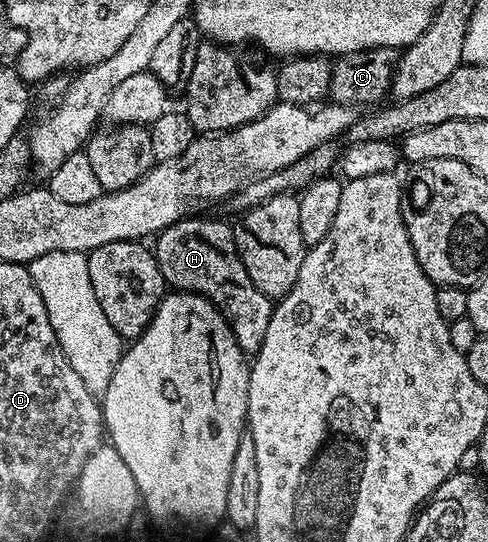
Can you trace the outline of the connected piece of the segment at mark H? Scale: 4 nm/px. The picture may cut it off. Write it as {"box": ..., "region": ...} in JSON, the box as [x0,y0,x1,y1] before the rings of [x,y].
{"box":[152,216,274,355],"region":[[[186,216],[156,234],[157,245],[154,244],[152,250],[159,271],[166,286],[177,291],[197,293],[212,302],[225,316],[240,349],[252,355],[262,345],[263,336],[267,333],[274,302],[263,291],[259,291],[255,283],[251,283],[251,275],[247,275],[247,267],[243,267],[237,251],[233,225],[216,221],[213,217],[193,216]]]}

